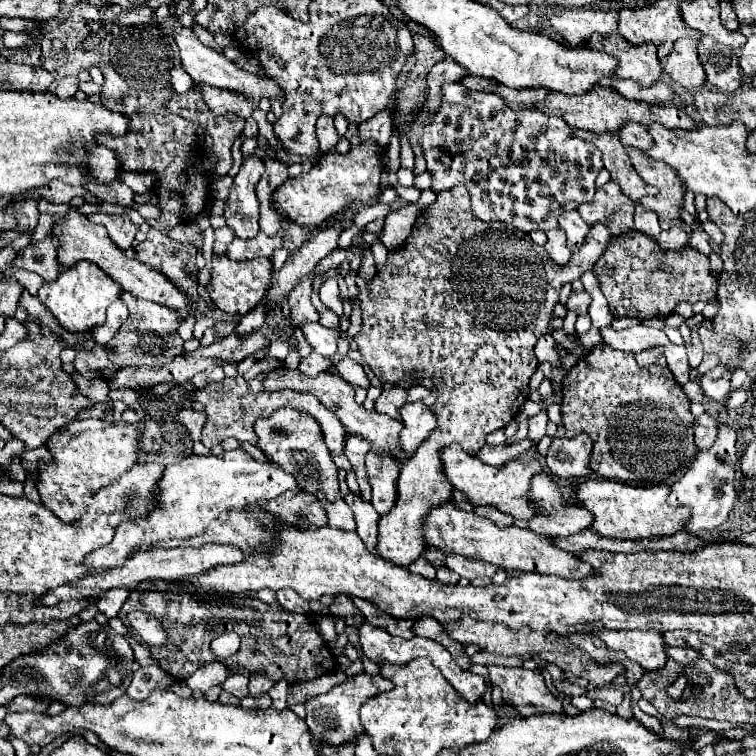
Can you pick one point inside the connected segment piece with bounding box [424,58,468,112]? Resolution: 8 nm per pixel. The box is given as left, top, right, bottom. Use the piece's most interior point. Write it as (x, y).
(447, 71)

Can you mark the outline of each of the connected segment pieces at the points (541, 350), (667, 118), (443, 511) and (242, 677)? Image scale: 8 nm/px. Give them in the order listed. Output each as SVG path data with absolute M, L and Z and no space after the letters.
M550 334L540 336L540 340L536 342L534 347L536 358L538 362L546 361L557 366L563 374L566 374L567 370L562 366L562 356L560 356L558 348L554 348L554 346L556 346L556 342Z
M602 84L592 86L592 90L588 90L588 92L580 94L580 96L568 96L568 94L562 94L562 92L548 92L546 100L540 102L540 106L536 106L536 108L540 112L546 112L546 114L562 116L572 128L590 130L590 132L596 132L596 134L618 132L620 126L624 126L626 122L638 122L642 126L650 126L654 122L660 122L666 128L676 128L676 130L678 128L682 128L682 130L696 130L696 128L700 128L688 114L684 114L676 106L662 106L662 104L646 104L646 102L626 100L616 90L606 88Z
M444 502L428 514L426 528L424 528L426 544L440 546L446 554L464 554L472 558L486 560L498 568L510 568L510 570L522 570L522 572L538 572L538 574L554 574L562 578L588 578L596 576L596 570L582 562L578 556L558 548L552 538L546 538L542 534L532 532L530 528L498 528L486 518L476 518L472 512L458 510L452 502Z
M230 674L228 680L222 684L222 688L230 694L234 694L236 698L244 698L248 696L248 676L246 674Z

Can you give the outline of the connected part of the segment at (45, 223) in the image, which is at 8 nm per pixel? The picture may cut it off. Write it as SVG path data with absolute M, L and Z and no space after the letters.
M42 214L40 220L38 220L38 226L36 226L36 232L32 234L32 244L42 242L46 238L46 234L52 230L52 226L54 226L54 216Z

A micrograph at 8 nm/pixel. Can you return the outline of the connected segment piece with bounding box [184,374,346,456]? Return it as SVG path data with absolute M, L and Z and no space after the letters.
M242 374L234 376L234 378L224 378L222 382L212 382L206 388L194 390L190 394L184 396L190 402L202 402L204 404L204 414L206 414L206 424L202 428L202 436L200 442L206 448L212 448L216 444L220 444L224 438L236 438L240 442L250 442L250 444L258 444L258 436L254 432L254 422L258 418L268 418L272 416L272 412L290 406L296 408L300 412L310 414L312 418L316 418L316 422L320 424L320 430L324 434L324 440L330 448L330 452L334 456L342 456L344 454L344 440L346 440L346 428L338 422L338 418L328 412L328 408L324 408L314 396L310 394L300 394L300 392L292 392L292 390L280 390L280 392L268 392L264 388L264 376L260 374L254 380L246 380Z

